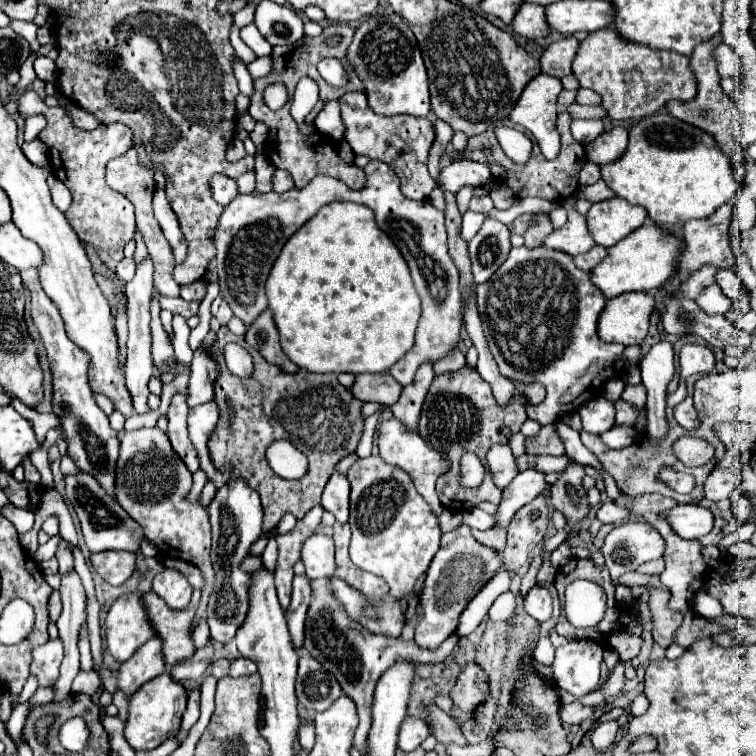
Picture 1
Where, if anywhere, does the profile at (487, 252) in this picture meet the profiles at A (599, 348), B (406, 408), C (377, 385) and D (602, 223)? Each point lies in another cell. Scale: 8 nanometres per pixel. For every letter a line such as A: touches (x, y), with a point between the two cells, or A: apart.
A: touches (497, 269)
B: apart
C: apart
D: apart

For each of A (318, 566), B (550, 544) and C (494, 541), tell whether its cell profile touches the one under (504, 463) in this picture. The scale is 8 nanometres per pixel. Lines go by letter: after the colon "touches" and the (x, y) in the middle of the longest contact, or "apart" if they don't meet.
A: apart
B: apart
C: apart

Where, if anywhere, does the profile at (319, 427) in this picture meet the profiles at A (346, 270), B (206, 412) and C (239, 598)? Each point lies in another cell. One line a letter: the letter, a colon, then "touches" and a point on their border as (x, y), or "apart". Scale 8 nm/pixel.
A: touches (317, 372)
B: touches (209, 449)
C: touches (256, 493)

